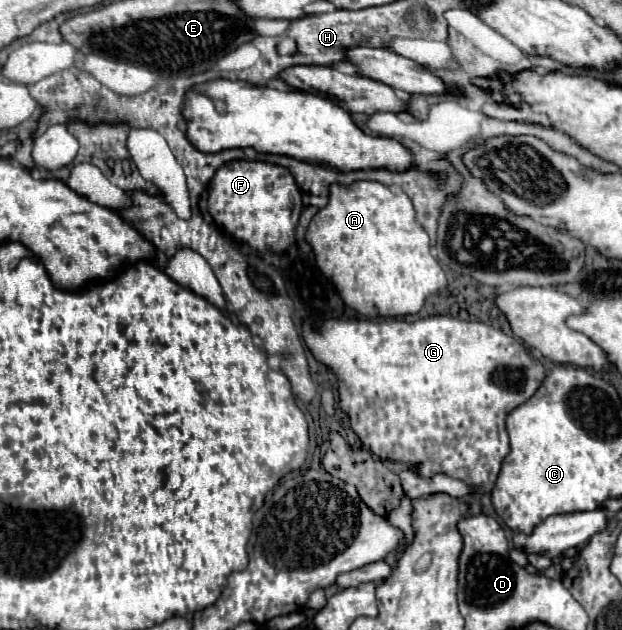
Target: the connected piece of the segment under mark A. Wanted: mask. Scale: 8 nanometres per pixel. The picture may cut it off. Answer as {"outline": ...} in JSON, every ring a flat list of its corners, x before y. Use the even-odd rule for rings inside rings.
{"outline":[[356,181,350,187,332,183,328,205,312,217,306,241,316,255,318,269,334,283,340,299,370,319,418,313,426,297,446,287,446,273,436,257,430,255,430,239,414,217,412,201,406,193,394,193,390,187,376,181]]}

